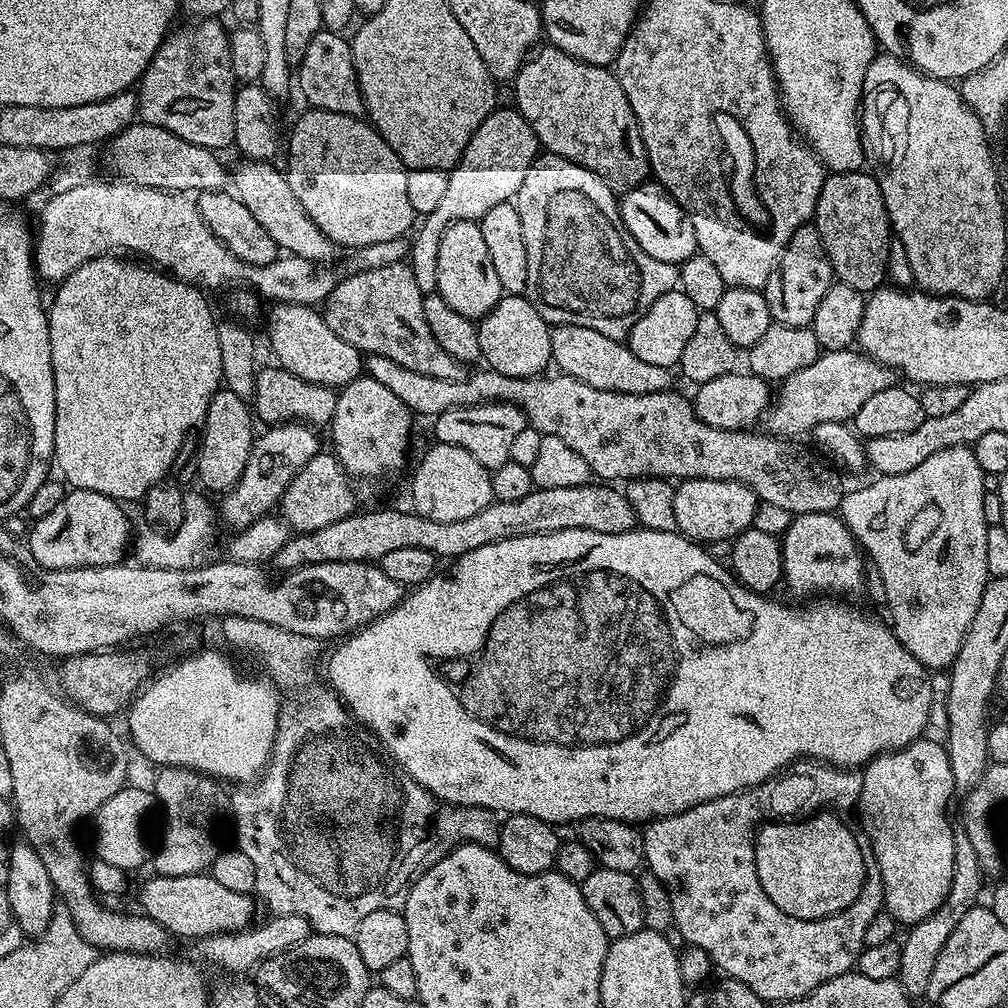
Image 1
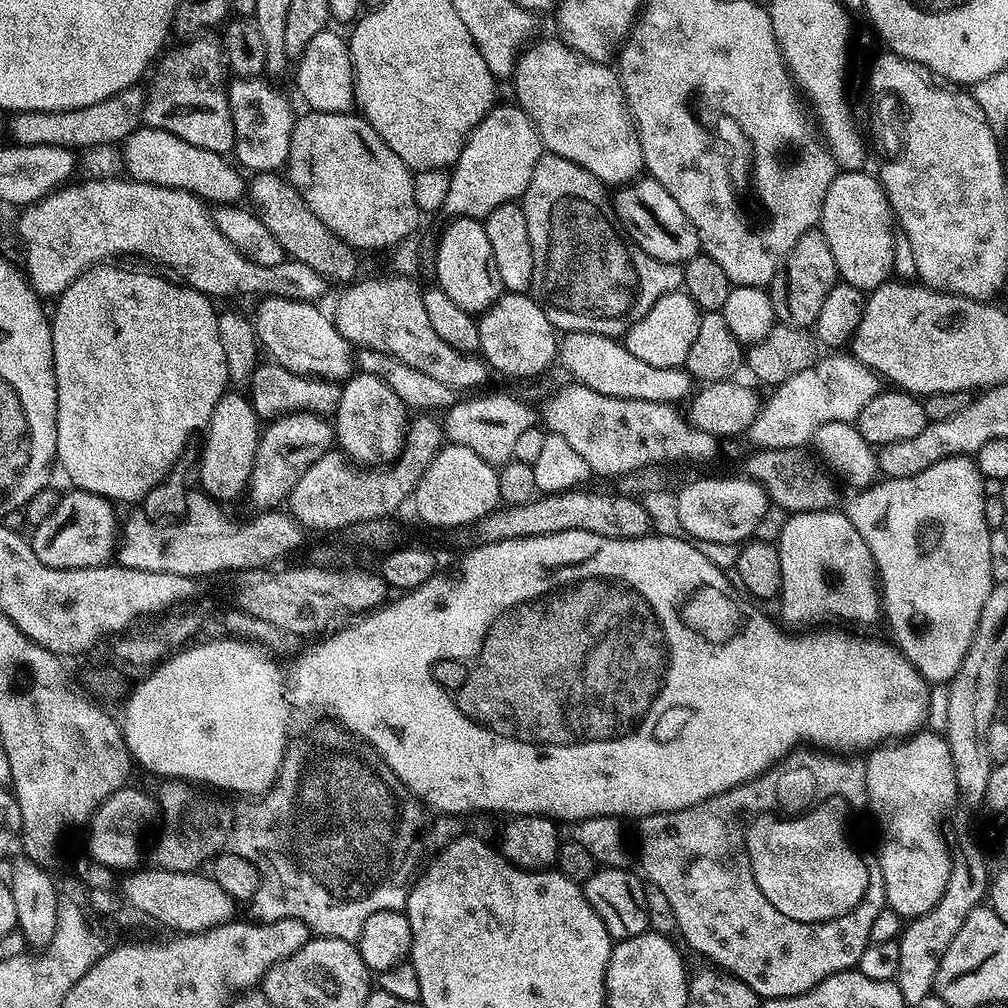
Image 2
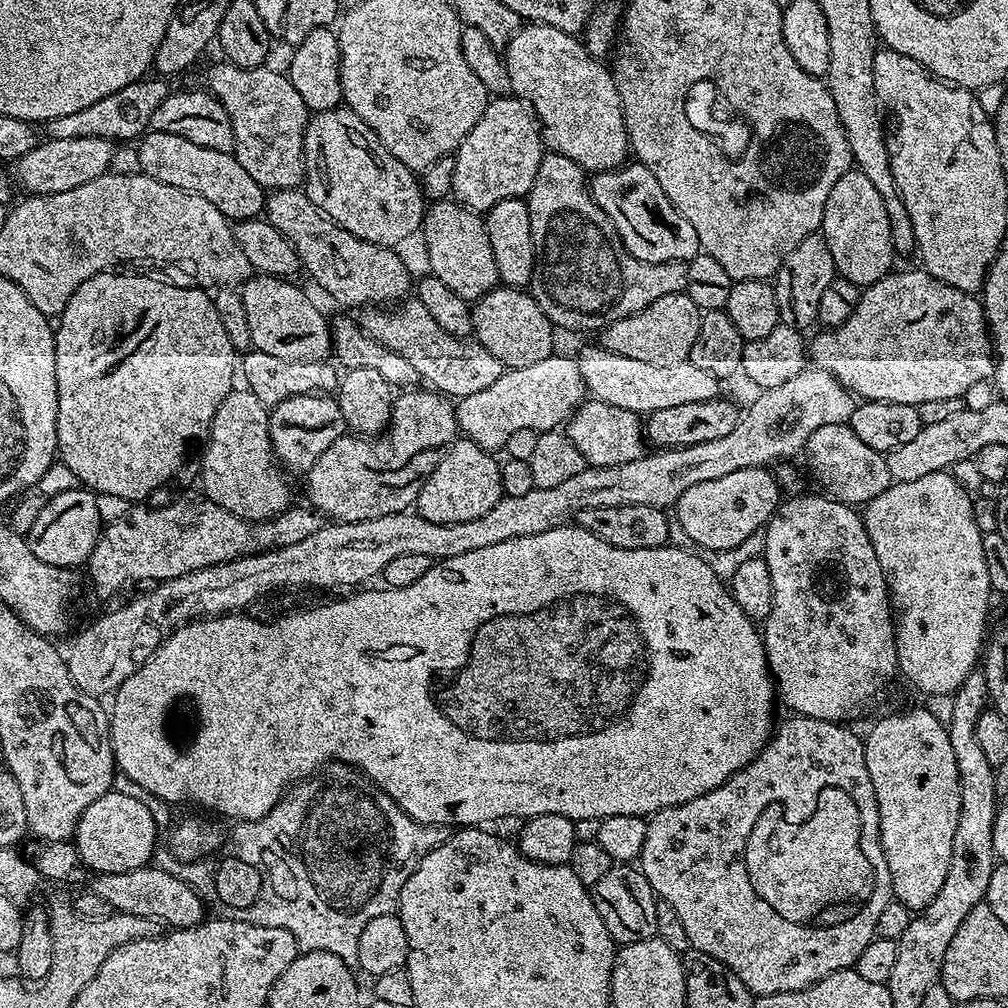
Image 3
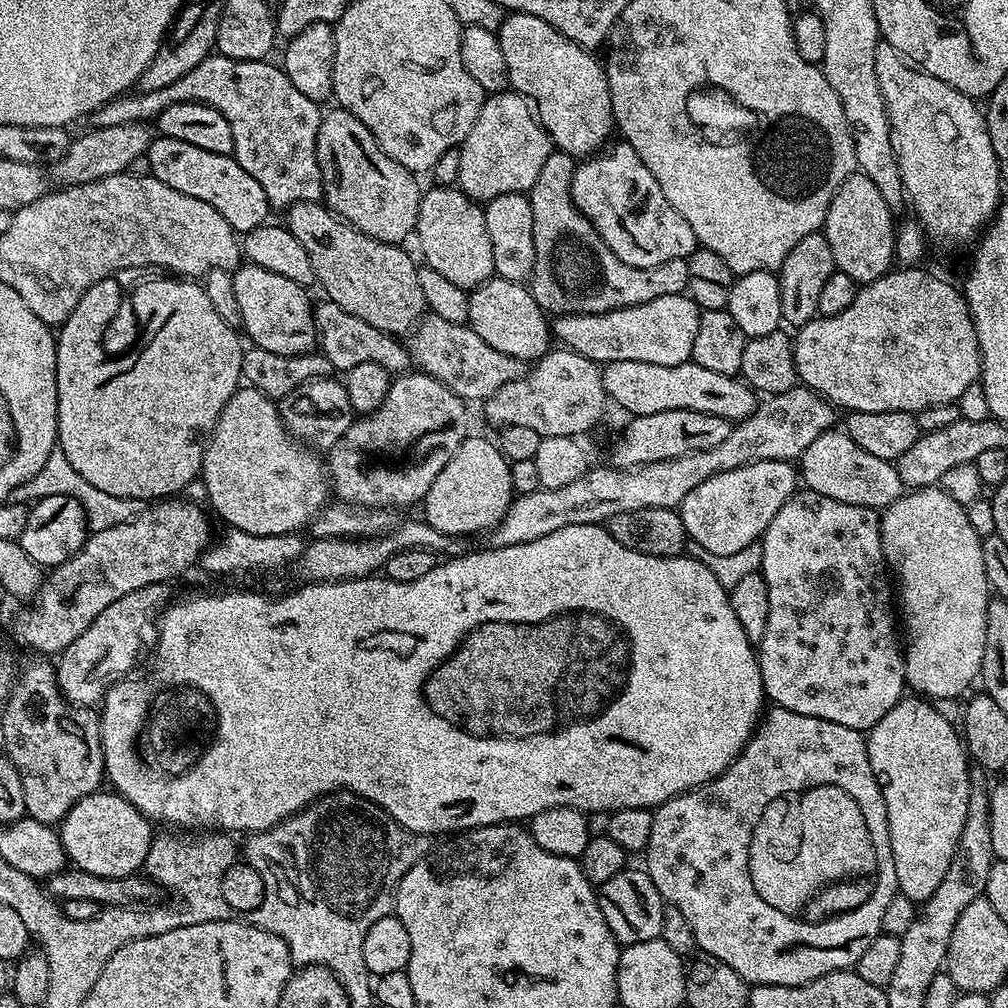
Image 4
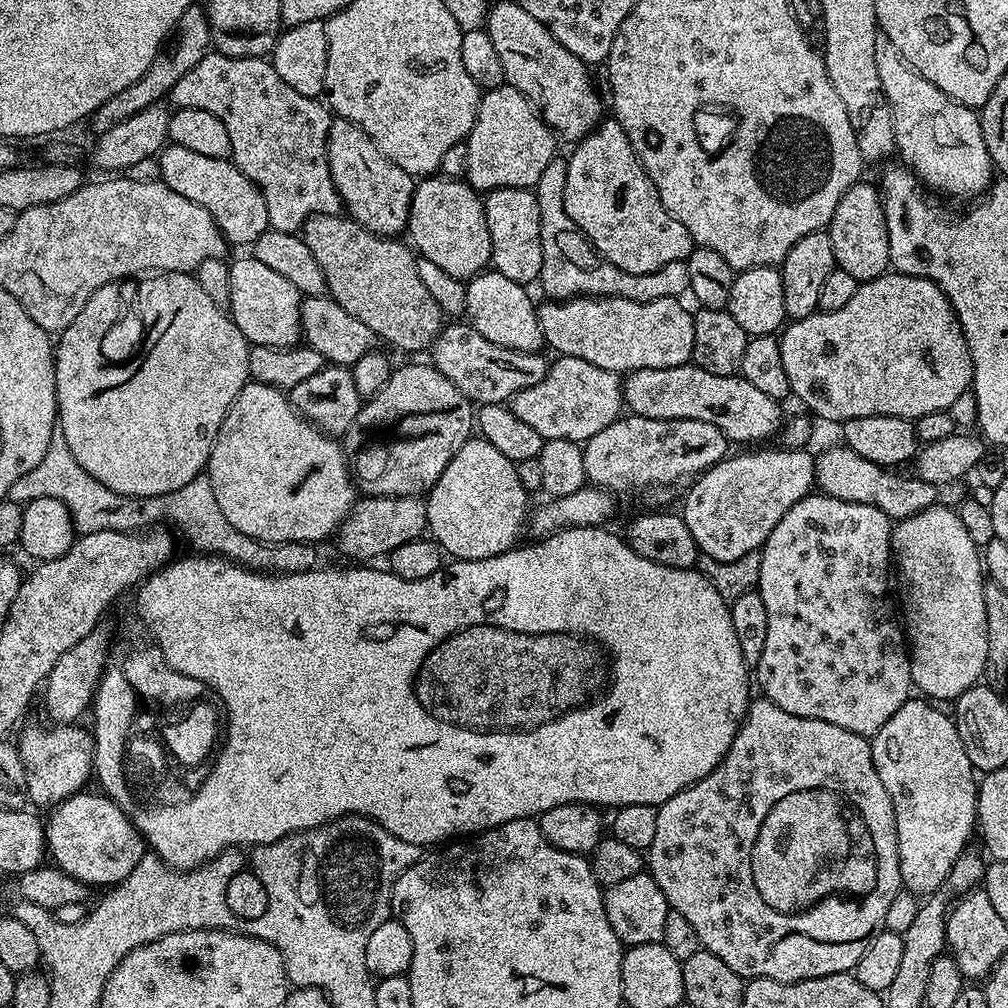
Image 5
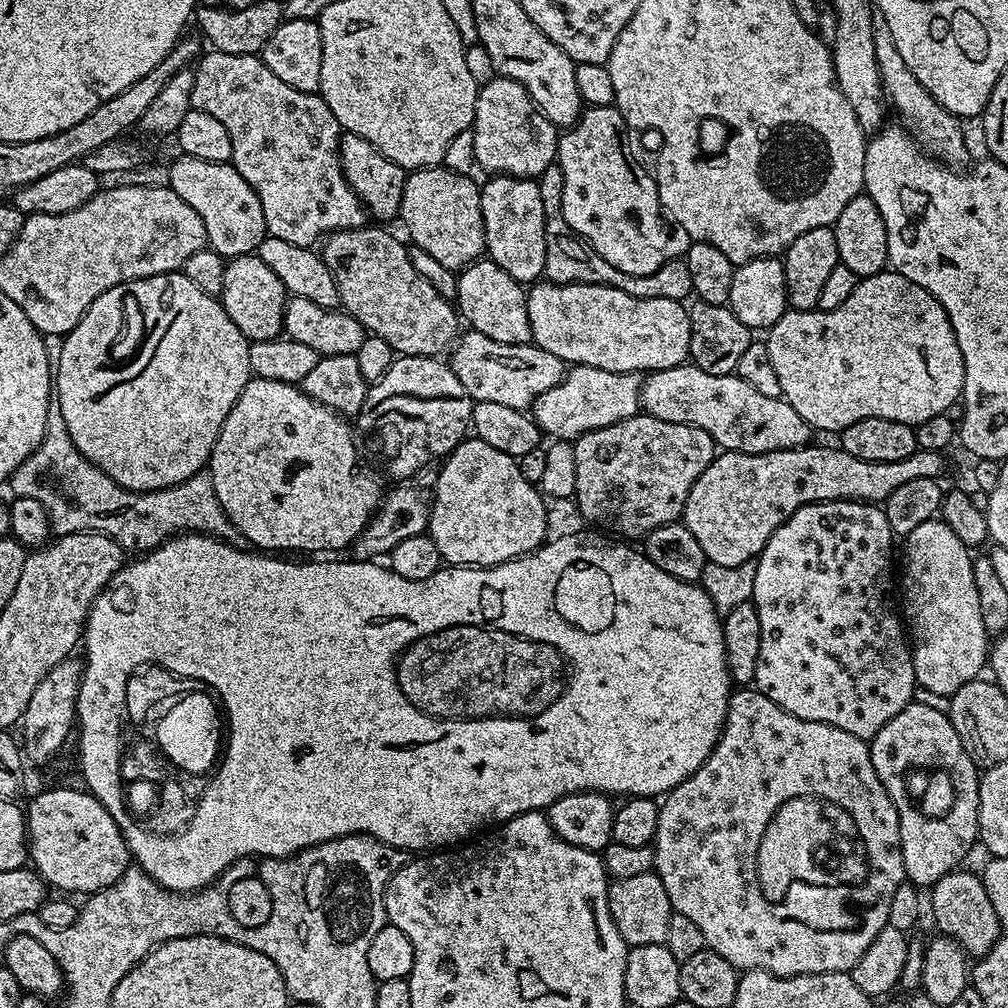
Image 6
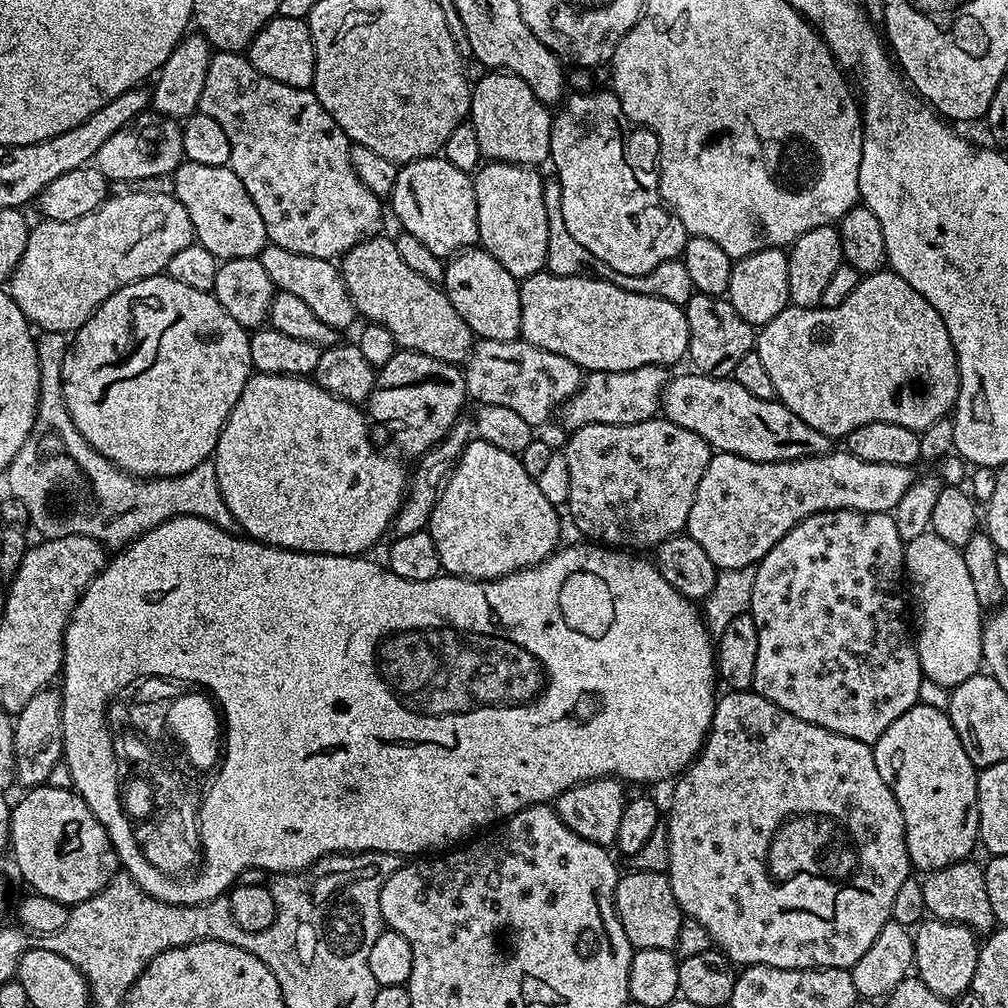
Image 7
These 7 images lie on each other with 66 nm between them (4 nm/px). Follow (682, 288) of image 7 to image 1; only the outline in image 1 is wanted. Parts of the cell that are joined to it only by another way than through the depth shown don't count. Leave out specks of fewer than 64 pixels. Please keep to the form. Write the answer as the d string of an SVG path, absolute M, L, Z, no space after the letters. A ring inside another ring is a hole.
M570 162L569 164L552 164L552 172L548 172L548 180L556 180L556 184L552 184L552 204L548 204L548 216L552 216L552 224L548 224L548 256L544 256L544 312L548 312L549 325L577 324L586 326L590 330L598 330L598 334L606 334L606 338L623 341L632 333L638 318L642 318L642 314L646 314L646 310L650 310L650 306L654 306L654 302L662 298L662 294L673 291L679 285L680 270L675 264L650 258L650 254L646 254L646 250L638 246L638 242L624 228L620 217L620 202L613 185L590 170L580 172L580 169L582 169L580 164Z

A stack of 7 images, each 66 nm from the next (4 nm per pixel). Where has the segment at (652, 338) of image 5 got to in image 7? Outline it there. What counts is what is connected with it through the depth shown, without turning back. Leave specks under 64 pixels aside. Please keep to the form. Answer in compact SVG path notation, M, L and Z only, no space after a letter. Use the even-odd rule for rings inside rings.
M547 270L527 276L519 281L520 301L522 302L522 326L520 336L527 340L529 344L538 346L542 350L550 350L554 354L562 354L562 358L570 358L585 373L589 372L625 372L634 370L638 366L669 366L682 361L688 354L688 319L684 313L684 308L674 302L666 302L657 296L647 296L646 294L634 294L630 290L622 290L622 286L614 286L608 280L601 280L591 274L583 276L556 276Z

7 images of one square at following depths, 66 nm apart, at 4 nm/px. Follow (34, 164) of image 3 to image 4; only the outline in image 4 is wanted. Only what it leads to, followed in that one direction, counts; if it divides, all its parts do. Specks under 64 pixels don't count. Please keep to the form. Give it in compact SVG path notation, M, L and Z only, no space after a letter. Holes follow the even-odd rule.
M127 124L126 126L108 126L106 128L92 128L85 136L80 136L69 143L66 154L58 158L51 165L50 176L57 185L85 184L98 182L102 178L119 176L127 173L139 156L145 155L152 145L154 132L148 124Z

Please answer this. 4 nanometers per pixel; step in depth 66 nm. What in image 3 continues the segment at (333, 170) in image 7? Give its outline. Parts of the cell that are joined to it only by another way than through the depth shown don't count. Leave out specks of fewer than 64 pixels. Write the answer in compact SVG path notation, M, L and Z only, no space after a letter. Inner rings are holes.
M219 63L209 70L206 88L230 118L236 160L265 190L300 188L304 182L304 131L310 115L306 102L283 71L275 72L269 66L240 68ZM141 78L130 86L122 86L122 90L114 90L106 98L94 102L94 106L86 106L74 114L62 114L62 118L45 120L42 124L43 135L49 140L62 138L106 138L113 142L132 140L145 135L149 131L154 110L165 100L170 91L169 81L164 78L148 80Z

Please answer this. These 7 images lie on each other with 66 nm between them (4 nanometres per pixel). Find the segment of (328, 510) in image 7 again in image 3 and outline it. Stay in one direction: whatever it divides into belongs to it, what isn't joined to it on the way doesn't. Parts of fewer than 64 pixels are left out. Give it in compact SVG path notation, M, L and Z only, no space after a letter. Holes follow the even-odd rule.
M233 390L222 398L222 406L214 414L212 429L203 445L204 465L200 468L203 495L243 520L275 520L293 503L289 477L272 452L268 414L269 409L252 392Z

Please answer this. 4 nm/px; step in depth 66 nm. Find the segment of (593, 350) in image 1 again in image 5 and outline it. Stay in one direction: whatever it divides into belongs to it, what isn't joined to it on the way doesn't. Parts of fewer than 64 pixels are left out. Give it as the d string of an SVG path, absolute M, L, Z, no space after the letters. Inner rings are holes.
M689 362L673 368L659 368L658 370L638 370L629 372L623 377L624 402L627 411L642 418L658 418L659 420L697 420L698 422L712 422L722 430L722 434L733 445L752 446L755 440L764 440L772 431L779 429L781 401L770 398L770 394L762 394L762 390L750 386L743 376L733 374L719 376L710 374L706 370L697 368Z

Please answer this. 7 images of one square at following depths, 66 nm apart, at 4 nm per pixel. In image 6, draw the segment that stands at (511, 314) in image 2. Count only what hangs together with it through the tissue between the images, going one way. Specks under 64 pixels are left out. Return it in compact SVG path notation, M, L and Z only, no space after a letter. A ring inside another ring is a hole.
M478 259L457 275L454 304L471 331L486 334L486 338L494 338L494 342L527 344L532 339L525 285L510 278L493 260Z

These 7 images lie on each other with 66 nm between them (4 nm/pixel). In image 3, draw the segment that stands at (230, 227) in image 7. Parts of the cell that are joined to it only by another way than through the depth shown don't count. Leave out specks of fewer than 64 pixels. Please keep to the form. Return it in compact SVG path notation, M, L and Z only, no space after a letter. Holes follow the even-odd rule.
M154 131L139 137L139 144L136 156L140 159L139 171L143 175L166 186L198 194L198 198L206 198L206 202L218 206L218 210L222 210L222 214L232 222L255 220L264 212L265 189L254 182L250 174L246 174L242 162L238 162L232 152L206 150L206 146L198 146L187 138L178 138L178 134Z

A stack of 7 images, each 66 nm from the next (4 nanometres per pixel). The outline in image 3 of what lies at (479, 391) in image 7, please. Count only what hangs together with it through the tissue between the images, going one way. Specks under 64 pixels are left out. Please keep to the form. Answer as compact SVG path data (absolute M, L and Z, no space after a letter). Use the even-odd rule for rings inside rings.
M408 298L387 310L368 310L364 314L362 323L370 338L382 342L382 346L390 346L394 354L402 354L402 358L408 359L414 365L414 370L418 370L425 385L449 398L478 394L478 390L486 390L486 386L498 382L498 378L506 370L504 364L498 362L498 358L494 358L494 354L490 354L486 346L476 343L475 339L446 334L446 330L442 330L442 326L438 326L438 322L430 318L426 306L422 306L418 299Z

